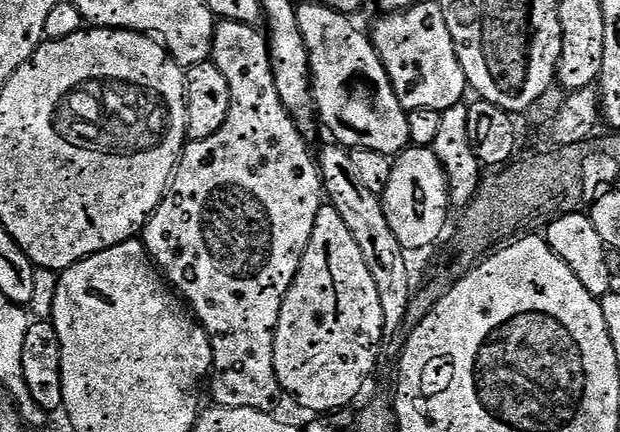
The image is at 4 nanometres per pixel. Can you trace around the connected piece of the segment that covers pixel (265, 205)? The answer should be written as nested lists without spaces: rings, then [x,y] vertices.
[[[221,20],[214,27],[211,60],[212,63],[219,66],[219,70],[223,70],[223,78],[227,78],[227,82],[231,86],[231,114],[221,129],[215,134],[211,134],[211,138],[186,143],[185,150],[181,153],[181,163],[177,165],[177,170],[173,174],[171,187],[143,229],[143,243],[150,256],[153,257],[153,263],[163,273],[166,281],[180,293],[184,303],[191,309],[192,315],[196,317],[209,336],[213,347],[212,403],[218,408],[250,408],[260,412],[274,413],[283,397],[281,383],[277,380],[273,365],[275,330],[285,295],[299,270],[303,254],[307,250],[311,230],[315,230],[315,218],[323,203],[323,185],[318,161],[315,159],[314,153],[312,156],[308,146],[305,145],[306,137],[297,129],[297,123],[291,119],[289,111],[283,106],[283,102],[279,98],[279,90],[275,90],[273,67],[269,61],[269,46],[266,37],[262,33],[260,36],[257,31],[258,29],[254,25],[240,24],[234,20]]]

